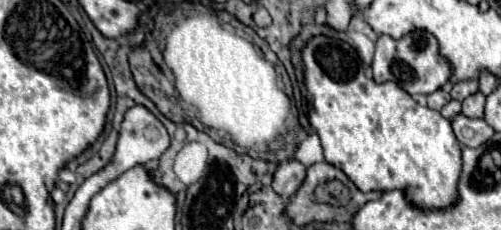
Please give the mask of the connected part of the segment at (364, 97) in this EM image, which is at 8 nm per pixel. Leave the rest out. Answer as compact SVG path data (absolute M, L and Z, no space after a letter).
M313 35L301 49L303 79L311 99L309 123L317 131L325 161L339 167L363 193L367 191L391 191L405 189L411 199L417 199L419 207L445 209L457 201L457 181L461 175L461 147L453 135L451 123L441 117L439 111L421 107L411 99L397 83L377 85L365 75L365 65L357 55L357 49L333 37Z

